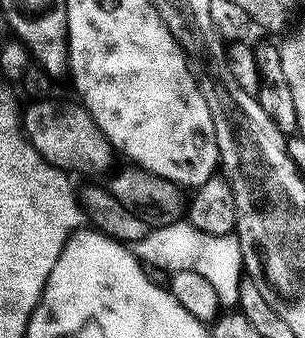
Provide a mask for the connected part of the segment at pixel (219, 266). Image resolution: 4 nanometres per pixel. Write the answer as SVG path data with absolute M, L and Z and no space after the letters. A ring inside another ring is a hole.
M179 220L167 226L147 229L146 235L136 243L136 257L147 267L155 266L158 270L166 270L165 272L196 272L204 276L208 284L212 284L223 307L237 307L238 288L244 274L237 233L212 236L208 232L197 230L189 220Z

